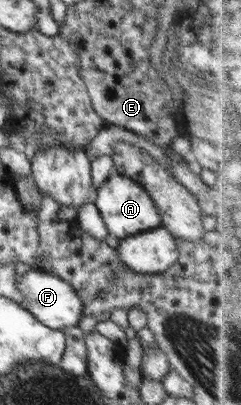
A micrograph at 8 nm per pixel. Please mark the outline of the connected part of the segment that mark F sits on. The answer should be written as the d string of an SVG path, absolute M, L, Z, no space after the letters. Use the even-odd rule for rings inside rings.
M41 269L29 270L23 275L17 275L17 289L24 295L23 305L41 324L47 325L51 330L65 330L79 326L84 317L84 306L74 287L56 275L43 272Z

